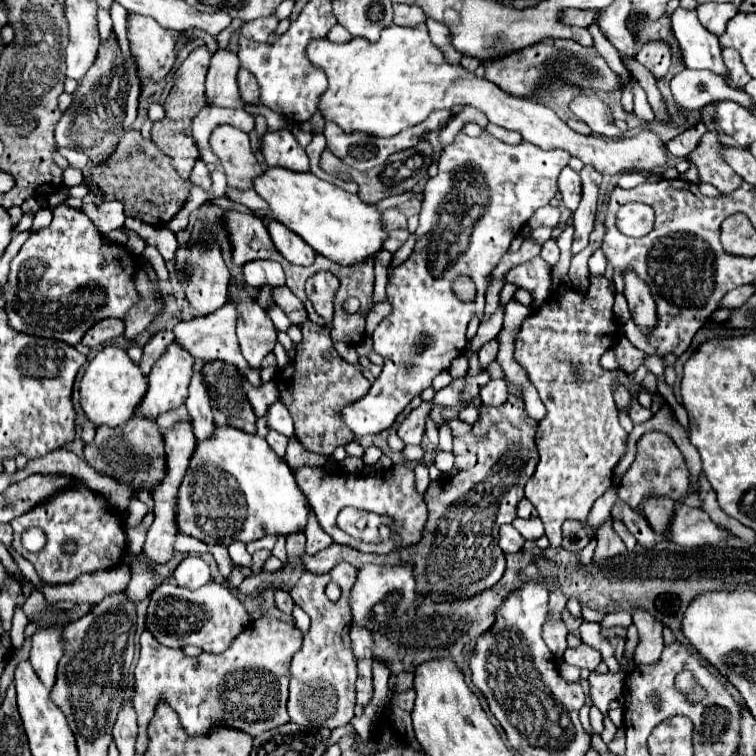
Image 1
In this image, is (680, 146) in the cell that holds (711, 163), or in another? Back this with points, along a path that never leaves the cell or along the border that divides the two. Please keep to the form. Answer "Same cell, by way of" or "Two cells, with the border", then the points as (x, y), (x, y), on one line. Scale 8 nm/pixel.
Two cells, with the border (687, 159), (688, 154), (691, 154), (697, 147), (699, 147), (701, 139), (707, 132), (706, 125), (703, 122)

